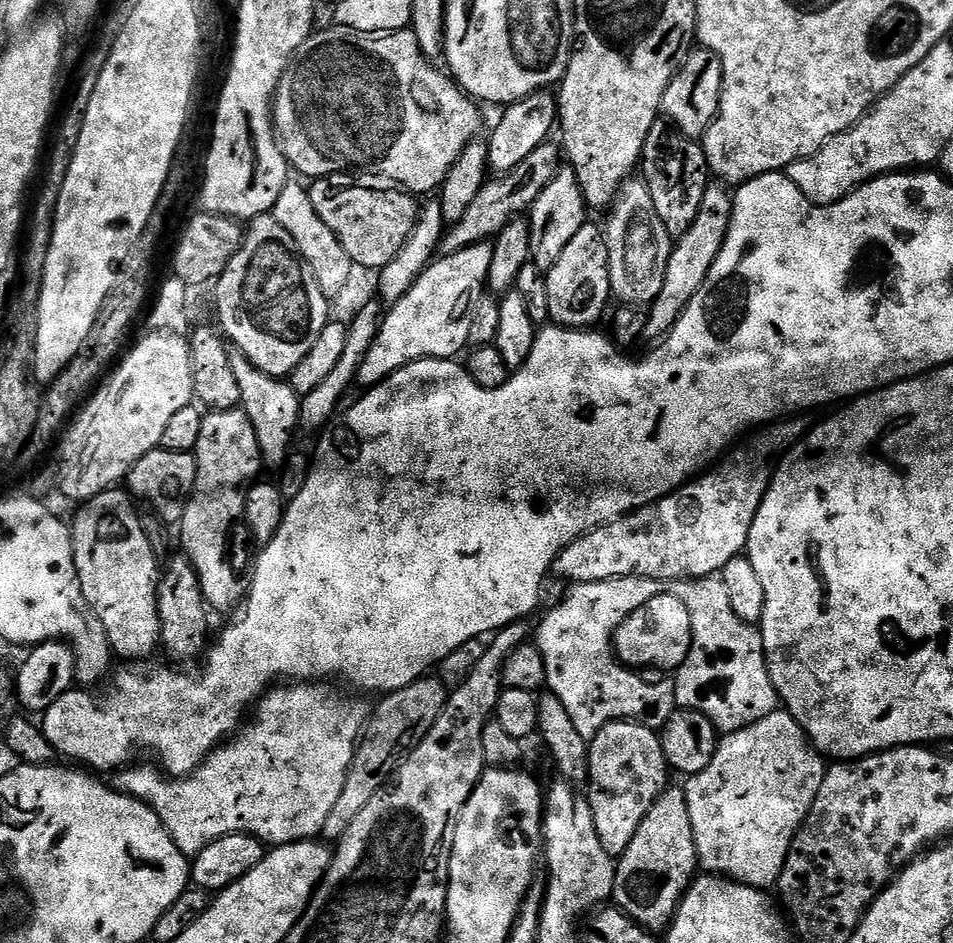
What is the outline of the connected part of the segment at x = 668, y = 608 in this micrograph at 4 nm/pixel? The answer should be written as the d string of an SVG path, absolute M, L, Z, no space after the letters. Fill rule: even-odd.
M667 594L650 598L616 627L614 651L621 664L633 670L663 668L675 670L686 661L689 646L689 627L686 607L678 598Z

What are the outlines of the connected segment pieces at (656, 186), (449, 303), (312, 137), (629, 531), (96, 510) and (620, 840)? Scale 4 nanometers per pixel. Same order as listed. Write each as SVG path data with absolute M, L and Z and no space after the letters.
M658 122L650 130L644 143L642 157L642 179L650 190L654 210L662 218L662 226L673 238L679 238L690 230L694 218L698 218L698 206L702 206L702 194L710 183L708 159L697 141L688 140L668 122Z
M488 242L470 246L453 256L440 256L433 260L432 265L414 282L412 289L383 313L374 346L366 350L364 361L356 375L357 381L361 385L364 383L365 389L375 388L387 376L393 376L415 360L451 360L459 357L459 352L468 348L470 314L474 314L474 306L485 295L491 261L492 244Z
M331 27L325 32L313 31L307 42L292 57L292 63L284 71L280 85L276 88L276 99L272 102L272 122L276 130L276 140L280 143L280 149L283 150L289 165L295 171L297 168L302 175L308 176L307 178L332 178L335 172L365 172L368 176L381 176L384 180L393 180L396 183L393 185L399 186L409 194L435 193L444 183L454 162L458 162L462 150L466 150L468 143L481 135L480 112L476 109L479 108L477 101L473 100L451 75L443 71L440 73L436 69L437 65L420 53L418 38L414 38L412 31L373 34L356 32L352 28Z
M784 418L773 423L767 430L757 431L757 436L745 448L733 447L715 467L705 471L699 478L689 480L678 491L671 492L636 512L619 516L611 524L603 524L593 532L570 542L570 546L566 546L558 554L554 565L555 575L560 575L567 582L585 584L627 576L648 576L651 580L665 582L702 580L723 572L726 562L747 549L750 526L762 506L764 495L768 493L768 487L772 485L772 477L775 476L781 459L803 441L806 427L804 428L800 420L803 419Z
M109 490L98 494L93 500L87 501L83 505L84 508L76 516L76 521L71 521L70 531L72 534L72 557L74 558L74 566L78 574L78 582L82 594L86 598L86 602L90 606L90 610L96 615L96 621L104 627L104 633L108 639L108 646L112 649L117 657L120 656L124 662L144 662L148 655L151 654L155 648L160 644L160 619L158 618L158 598L156 597L156 586L158 583L158 564L156 568L156 560L158 560L158 553L150 546L150 542L146 538L146 534L140 525L141 513L136 512L137 505L134 503L133 497L124 490Z
M615 720L592 737L588 745L586 799L594 814L598 842L602 842L606 854L618 858L630 846L638 826L642 826L642 818L650 814L650 806L669 783L668 776L670 769L659 735L644 724Z

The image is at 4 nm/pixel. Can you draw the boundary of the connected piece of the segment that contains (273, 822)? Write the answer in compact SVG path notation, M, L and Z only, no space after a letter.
M296 682L291 686L273 687L265 692L255 705L254 713L256 712L256 717L252 721L249 719L231 739L221 744L219 748L215 748L192 775L183 778L166 778L165 773L159 767L156 767L156 769L132 766L117 775L121 776L114 781L115 787L119 791L133 796L135 800L147 802L156 811L168 833L172 835L172 841L176 843L178 850L189 858L197 856L206 845L213 844L214 841L223 836L230 836L233 832L244 832L247 836L254 836L258 840L263 840L265 845L268 846L293 844L299 840L319 837L326 826L326 818L330 818L330 810L334 810L334 805L342 794L342 786L346 786L346 774L350 770L357 743L366 727L366 708L364 712L363 706L358 701L343 700L334 689L328 687L332 686L324 682Z

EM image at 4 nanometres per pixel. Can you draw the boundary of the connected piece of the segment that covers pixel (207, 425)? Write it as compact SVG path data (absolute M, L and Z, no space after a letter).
M241 407L209 411L202 422L202 434L194 453L196 481L180 515L180 544L183 555L198 574L200 589L209 609L228 612L246 596L246 584L240 581L232 565L232 531L244 518L246 494L262 469L262 457L254 426Z

